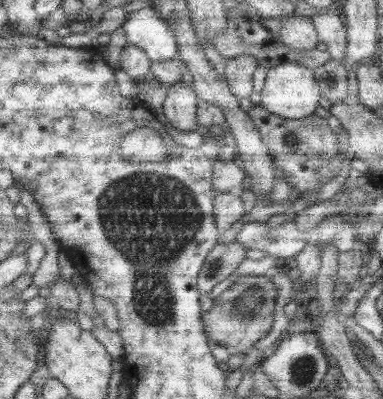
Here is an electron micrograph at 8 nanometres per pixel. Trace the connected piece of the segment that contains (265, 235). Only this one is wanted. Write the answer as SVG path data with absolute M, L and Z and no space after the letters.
M330 216L330 218L326 218L326 220L322 220L314 230L310 230L310 232L300 232L300 230L296 230L294 228L294 222L290 222L288 226L280 226L280 228L276 228L276 230L268 230L268 226L266 224L260 224L260 222L244 222L244 226L242 226L242 230L238 232L238 236L236 236L236 242L238 244L242 244L242 246L246 246L248 250L262 250L264 252L264 256L274 256L274 258L290 258L290 260L294 260L294 256L298 256L300 252L302 252L302 248L306 248L306 246L314 246L314 248L324 248L324 246L332 246L334 250L336 250L336 254L342 254L342 252L350 252L350 250L354 250L354 248L358 248L360 244L356 242L356 236L350 232L350 228L348 228L348 222L344 222L342 218L338 218L338 216Z

